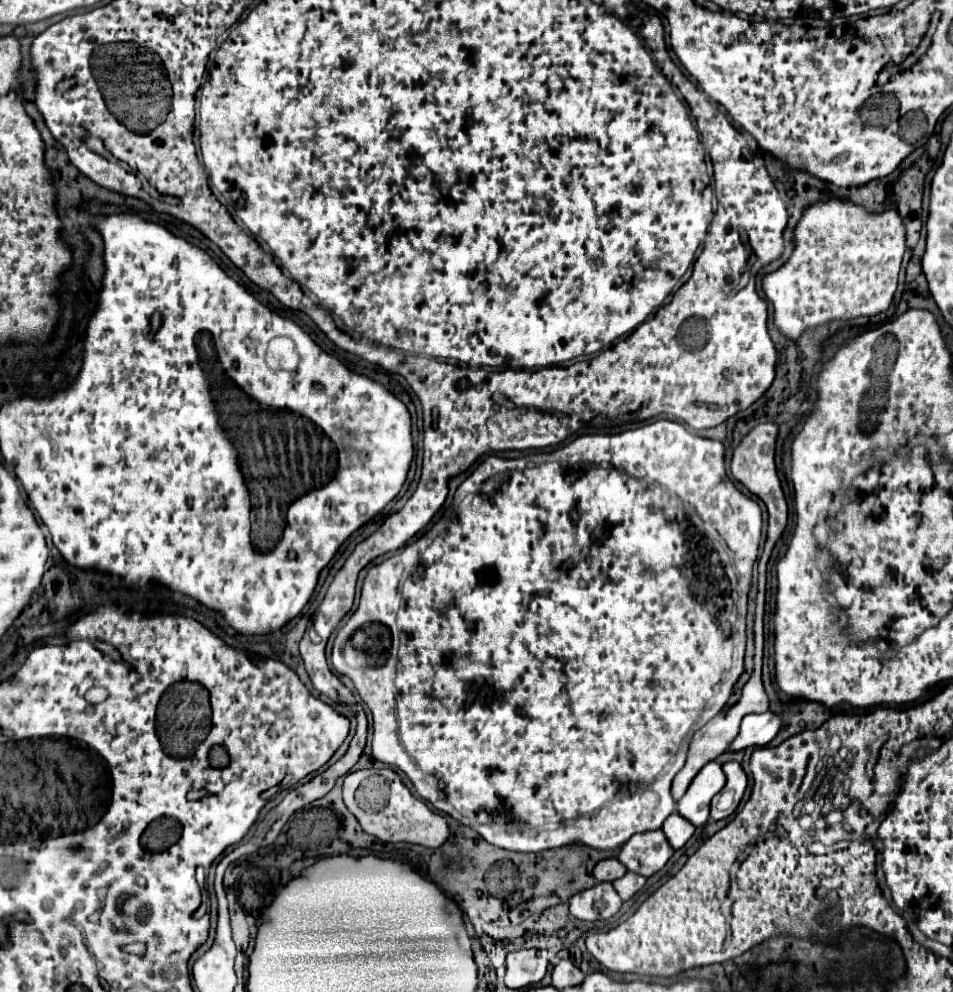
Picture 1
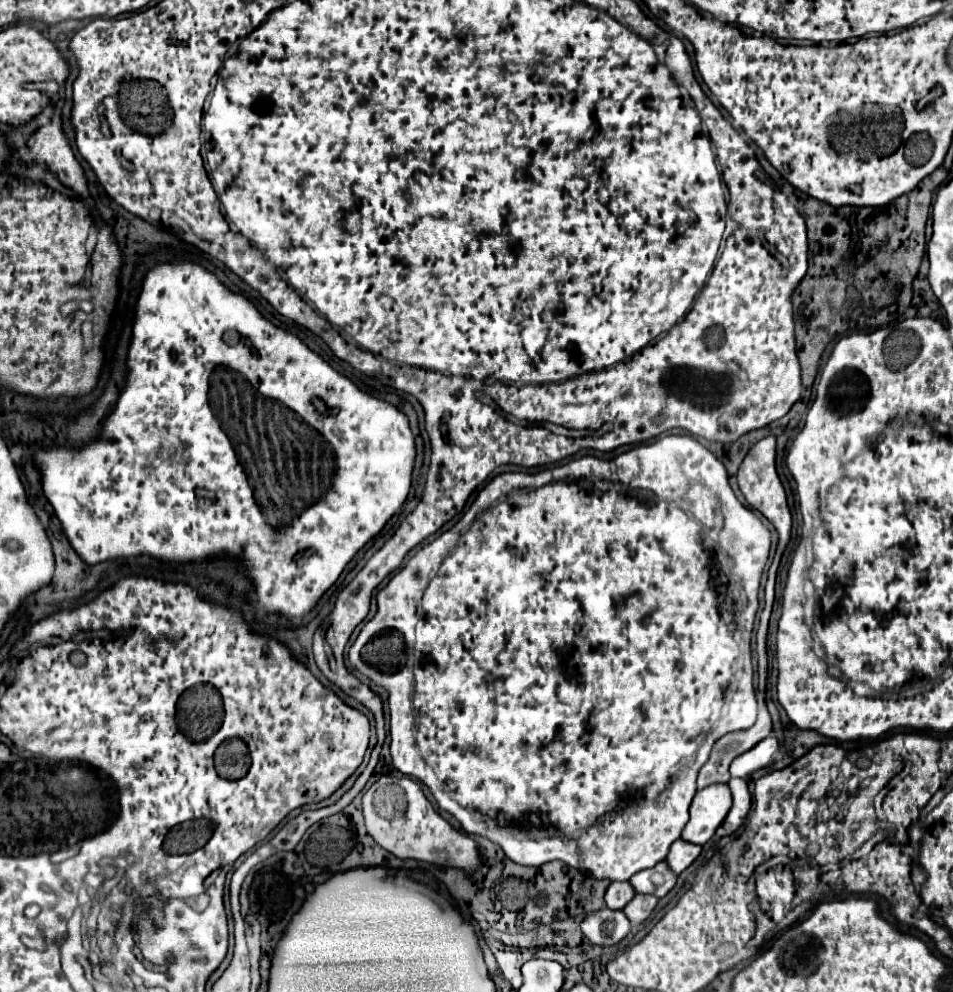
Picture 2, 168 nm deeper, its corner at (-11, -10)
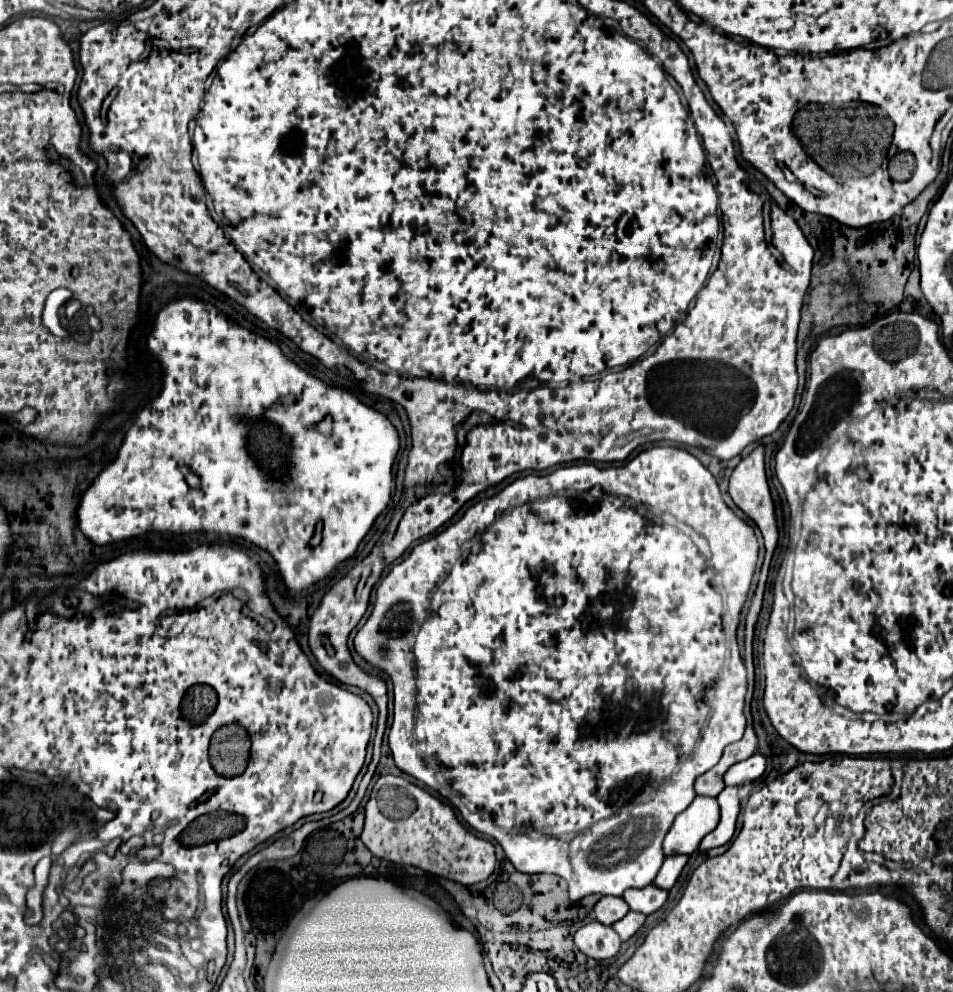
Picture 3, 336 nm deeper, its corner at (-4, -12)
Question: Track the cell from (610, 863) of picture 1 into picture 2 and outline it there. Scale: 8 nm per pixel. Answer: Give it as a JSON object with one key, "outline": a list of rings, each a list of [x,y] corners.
{"outline":[[[610,882],[606,890],[606,906],[612,910],[624,908],[634,896],[634,888],[630,882]]]}

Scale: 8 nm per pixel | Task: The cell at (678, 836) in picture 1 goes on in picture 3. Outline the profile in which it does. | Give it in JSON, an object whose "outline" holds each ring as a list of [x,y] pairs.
{"outline":[[[667,856],[661,870],[659,870],[659,874],[657,874],[657,878],[653,880],[653,884],[657,888],[671,890],[685,864],[687,864],[687,856]]]}

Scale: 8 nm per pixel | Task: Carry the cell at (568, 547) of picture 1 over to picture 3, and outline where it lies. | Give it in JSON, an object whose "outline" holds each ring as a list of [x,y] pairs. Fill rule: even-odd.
{"outline":[[[655,446],[651,450],[645,450],[621,468],[597,470],[593,464],[577,464],[557,468],[553,474],[547,476],[531,474],[511,482],[497,496],[479,500],[463,514],[461,520],[451,524],[445,532],[437,534],[435,538],[429,538],[415,546],[403,562],[391,568],[391,572],[383,578],[383,582],[377,588],[371,616],[355,636],[355,650],[369,664],[385,670],[395,686],[395,712],[389,744],[397,768],[421,780],[441,796],[443,784],[447,788],[447,782],[451,782],[449,792],[453,792],[455,798],[451,796],[449,800],[461,800],[463,808],[457,810],[471,828],[489,838],[495,838],[519,872],[561,876],[569,884],[569,898],[573,902],[589,894],[623,896],[627,888],[645,888],[655,880],[665,860],[661,848],[665,834],[669,832],[677,814],[681,814],[695,798],[695,778],[699,774],[705,774],[719,762],[719,756],[723,754],[723,748],[727,744],[743,738],[743,698],[747,692],[747,674],[739,654],[737,628],[739,612],[745,604],[755,572],[757,550],[759,546],[753,528],[741,518],[737,518],[733,510],[721,500],[721,492],[713,474],[687,450],[671,446]],[[473,536],[479,544],[473,542],[471,550],[463,550],[463,544]],[[723,578],[731,578],[731,584],[727,584],[729,592],[725,592],[723,588]],[[567,832],[575,834],[571,842],[561,840],[561,836]]]}

